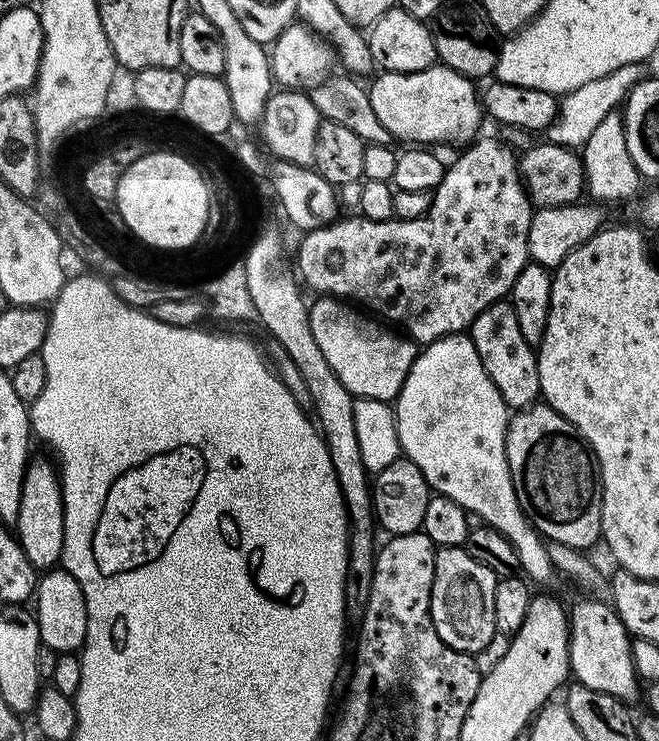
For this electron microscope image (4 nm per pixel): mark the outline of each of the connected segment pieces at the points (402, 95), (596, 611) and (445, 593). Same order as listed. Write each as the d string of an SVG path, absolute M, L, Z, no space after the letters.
M433 66L427 68L426 70L418 70L417 72L385 72L381 71L379 73L380 77L377 78L373 84L370 84L368 88L368 97L370 98L370 106L374 106L374 114L378 114L378 122L382 122L382 126L386 126L386 130L390 135L393 136L397 141L399 140L408 140L404 142L411 142L416 146L437 146L436 144L440 144L443 140L453 140L454 143L460 144L459 146L464 146L469 143L477 135L476 132L480 128L480 116L482 117L482 100L478 95L478 88L476 92L476 88L471 79L469 77L463 76L462 74L458 74L454 70L450 70L449 68L445 68L443 66Z
M584 598L581 604L570 608L568 666L571 675L579 683L590 686L590 690L602 690L602 694L632 702L638 685L632 642L633 637L624 629L624 624L611 604L599 604L593 598Z
M467 547L436 549L430 614L434 630L446 646L459 652L480 654L492 639L497 639L494 626L494 586L497 579L493 572L482 566L482 562L474 562L474 558L470 558Z

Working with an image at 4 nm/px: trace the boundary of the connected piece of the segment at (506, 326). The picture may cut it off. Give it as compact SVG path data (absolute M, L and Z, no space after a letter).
M503 299L486 306L486 310L482 310L478 318L474 318L470 335L474 350L478 350L478 358L482 358L482 366L486 366L486 374L490 374L490 382L498 386L498 394L502 394L509 409L529 408L541 399L536 352L533 345L528 344L526 338L522 338L518 314L514 314L511 302Z

